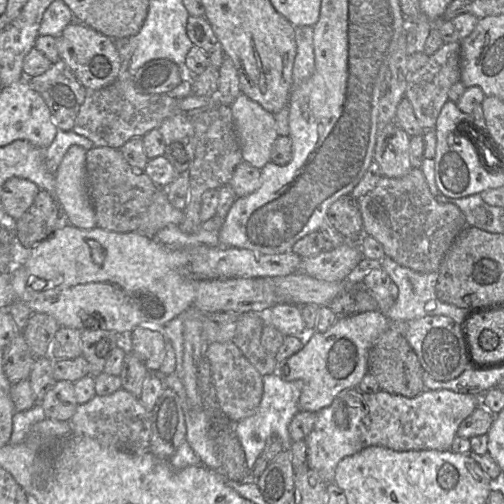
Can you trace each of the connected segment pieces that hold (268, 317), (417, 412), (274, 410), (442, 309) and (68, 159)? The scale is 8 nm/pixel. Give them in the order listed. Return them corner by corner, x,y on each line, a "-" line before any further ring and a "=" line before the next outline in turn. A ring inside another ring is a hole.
280,303
261,312
265,324
269,324
286,336
305,338
307,330
301,315
301,307
=
357,388
344,390
329,406
315,413
316,419
313,429
304,439
307,446
307,465
328,485
334,484
335,471
342,459
352,456
367,447
380,446
394,451
448,451
457,436
460,424
479,405
480,399
476,396
449,390
424,390
414,398
397,396
382,390
373,394
363,393
-
338,408
345,409
348,414
349,425
346,429
339,428
334,422
334,413
=
277,373
263,376
263,396
257,412
237,423
235,433
245,453
246,466
252,469
255,461
261,455
266,441
272,436
279,438
283,451
289,451
292,440
288,426
295,414
299,411
298,401
300,396
299,382
282,380
=
386,256
381,260
381,268
385,270
398,289
396,300
385,314
389,322
410,321
426,316
447,316
462,324
468,316
468,310
445,304
437,298
435,288
438,272
418,273
397,264
391,258
=
80,146
69,148
55,173
55,193
68,223
90,230
97,223
87,184
86,154

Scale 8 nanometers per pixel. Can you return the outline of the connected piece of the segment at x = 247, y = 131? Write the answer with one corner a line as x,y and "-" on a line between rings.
240,94
234,100
231,104
231,110
242,160
261,170
271,161
272,148
278,137
275,116
244,94

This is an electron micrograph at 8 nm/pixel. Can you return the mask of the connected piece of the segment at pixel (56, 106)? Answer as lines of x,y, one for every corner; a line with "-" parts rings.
60,59
43,74
28,79
49,107
58,129
71,131
87,90
66,63

